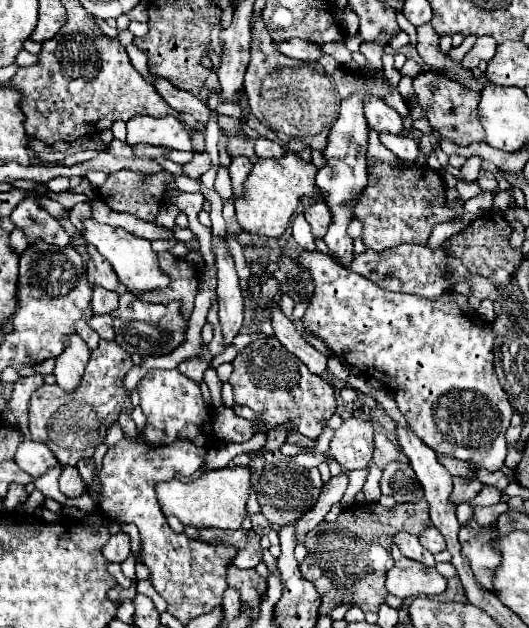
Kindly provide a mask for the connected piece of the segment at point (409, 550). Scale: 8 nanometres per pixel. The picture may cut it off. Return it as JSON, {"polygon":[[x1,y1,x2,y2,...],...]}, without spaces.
{"polygon":[[400,531,394,535,394,543,400,547,402,555,408,557,408,559,414,559,414,561,420,561,424,563,426,567,433,568,436,566,434,556,429,551,426,551,420,541,418,541,418,535,412,535,412,533,406,533,406,531]]}

